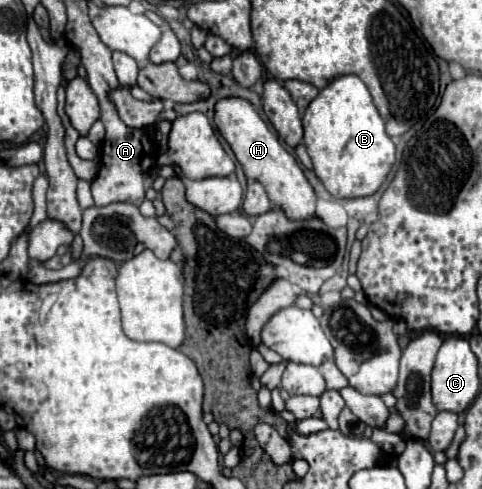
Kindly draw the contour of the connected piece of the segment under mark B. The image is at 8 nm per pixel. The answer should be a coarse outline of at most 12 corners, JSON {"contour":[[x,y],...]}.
{"contour":[[357,75],[303,115],[313,171],[337,199],[373,195],[395,163]]}

